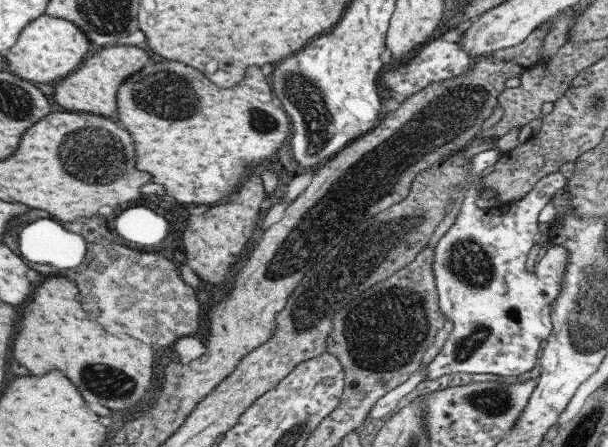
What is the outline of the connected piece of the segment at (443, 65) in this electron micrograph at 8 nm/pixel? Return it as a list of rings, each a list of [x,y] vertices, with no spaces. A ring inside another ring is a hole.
[[[435,38],[421,45],[417,49],[417,54],[413,54],[413,58],[409,58],[407,62],[402,62],[395,68],[383,71],[382,77],[377,84],[380,84],[383,104],[386,105],[389,100],[401,104],[412,94],[425,89],[431,83],[447,81],[453,77],[461,77],[462,74],[467,74],[469,71],[471,71],[471,58],[463,51],[460,44]]]

